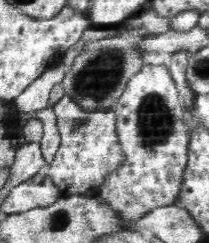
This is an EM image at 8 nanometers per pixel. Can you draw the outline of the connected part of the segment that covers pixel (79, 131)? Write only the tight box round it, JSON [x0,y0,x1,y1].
[40,95,127,197]

